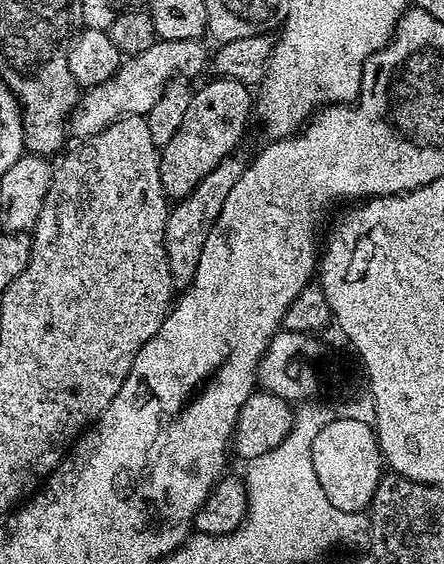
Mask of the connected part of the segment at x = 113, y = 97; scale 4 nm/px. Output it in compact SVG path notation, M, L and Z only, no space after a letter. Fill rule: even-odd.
M193 38L192 40L168 40L167 42L163 42L161 40L157 40L152 44L152 48L146 49L144 52L140 52L139 54L131 54L129 57L127 57L125 60L122 61L120 65L118 65L118 70L116 73L113 74L111 78L108 80L104 80L104 84L96 84L95 86L83 89L81 91L80 97L78 102L74 106L74 110L71 111L69 119L68 119L68 130L69 133L72 135L72 133L75 134L76 137L78 137L78 140L85 140L87 138L91 138L92 136L96 136L98 133L101 132L104 128L108 128L115 120L118 118L129 118L132 114L140 114L140 115L146 115L148 111L152 108L152 104L156 104L156 100L160 100L160 92L164 92L164 88L169 84L170 82L175 81L179 76L181 76L183 79L186 80L194 80L194 77L197 76L198 73L201 72L202 69L207 69L208 66L208 50L206 54L206 50L204 47L202 47L203 43L199 41L197 38Z

